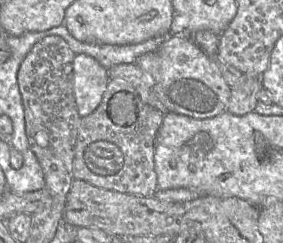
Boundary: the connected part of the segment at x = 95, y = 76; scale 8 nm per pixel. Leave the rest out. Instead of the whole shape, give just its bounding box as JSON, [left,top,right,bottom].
[72,54,109,117]

